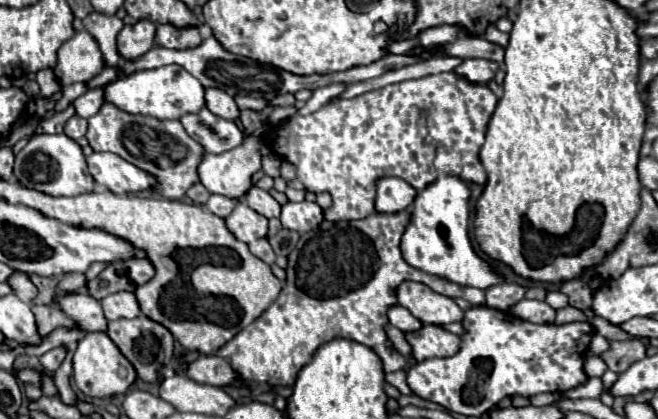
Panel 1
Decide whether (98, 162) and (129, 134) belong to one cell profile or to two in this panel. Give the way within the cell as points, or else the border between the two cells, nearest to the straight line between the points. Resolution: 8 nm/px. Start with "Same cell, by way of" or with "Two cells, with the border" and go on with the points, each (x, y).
Two cells, with the border (94, 152), (115, 153), (128, 163), (133, 163), (142, 171), (150, 173), (150, 175), (155, 177), (155, 183), (151, 189)

